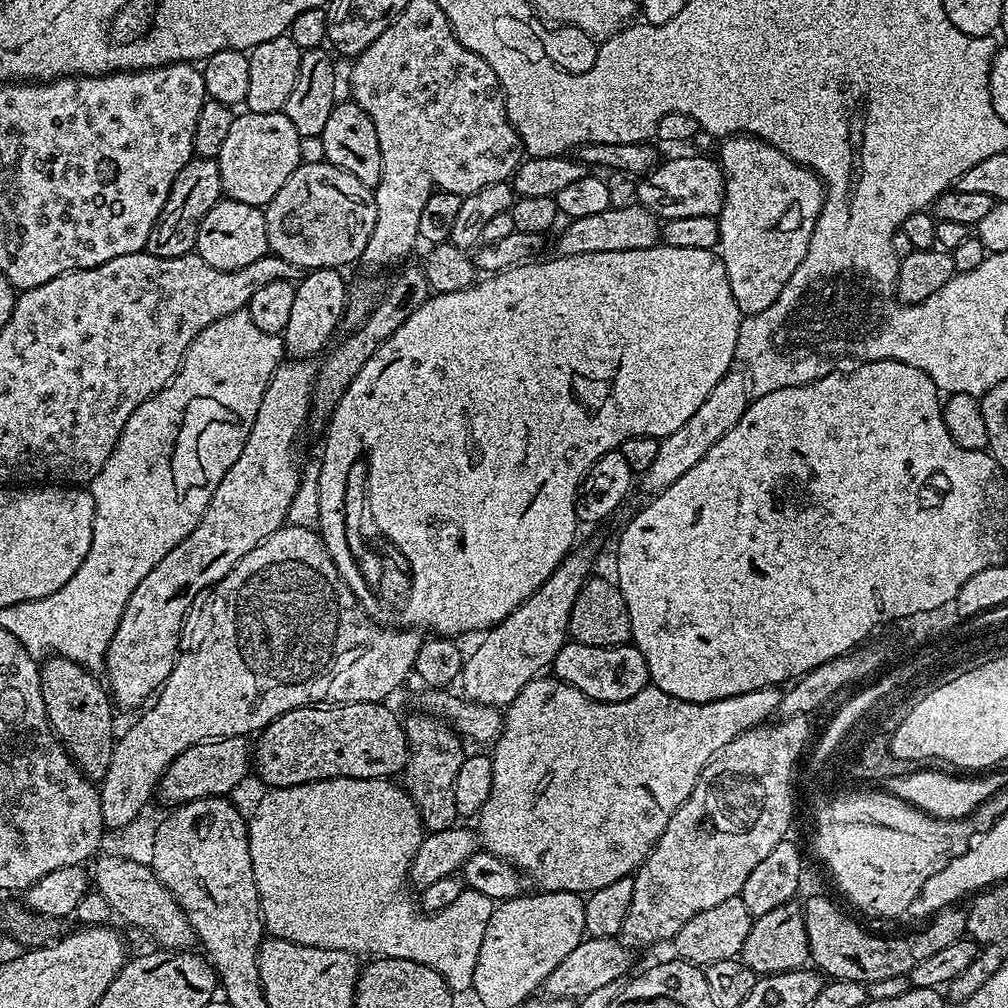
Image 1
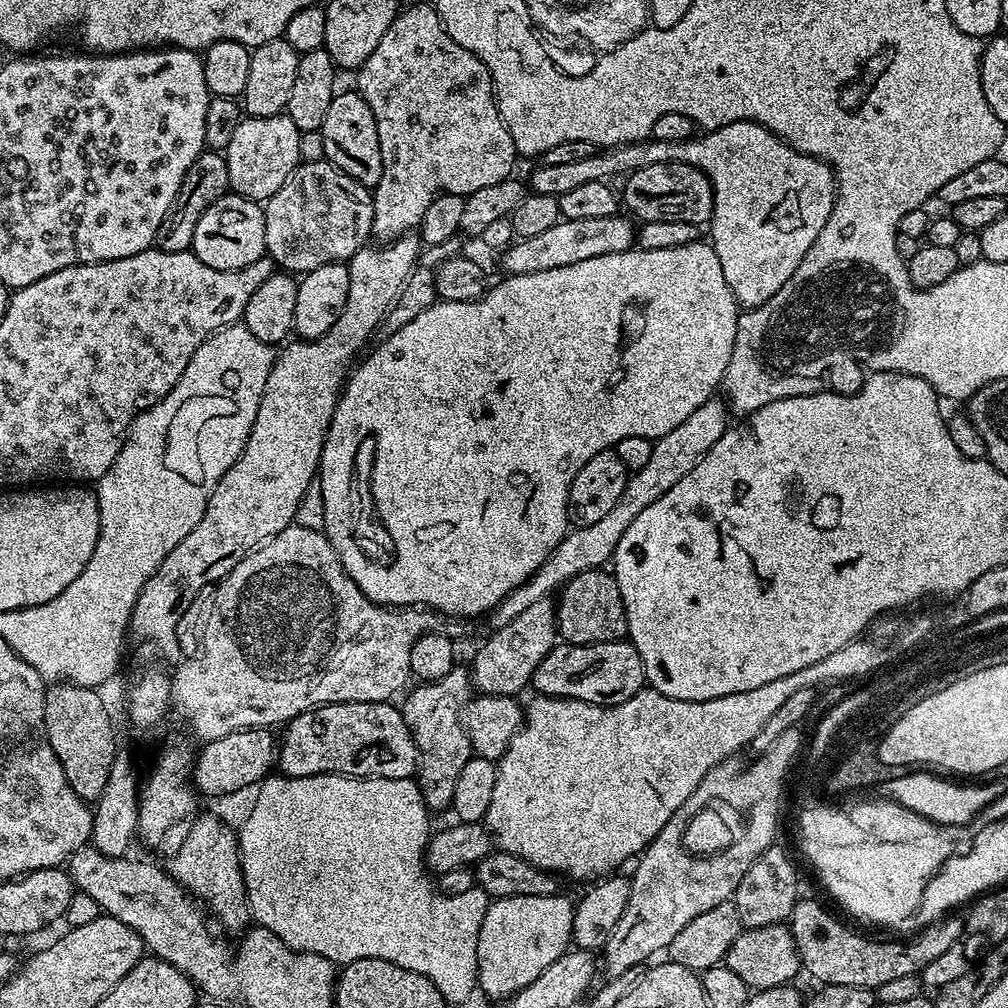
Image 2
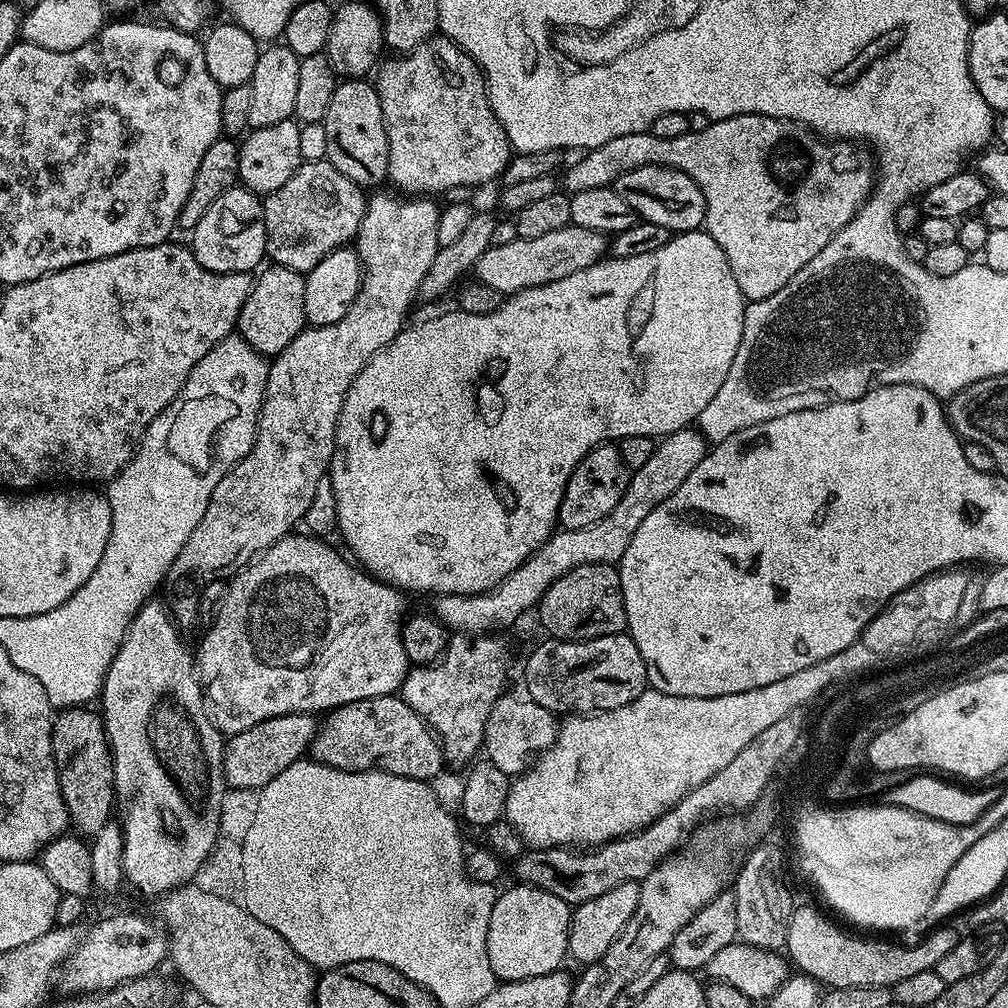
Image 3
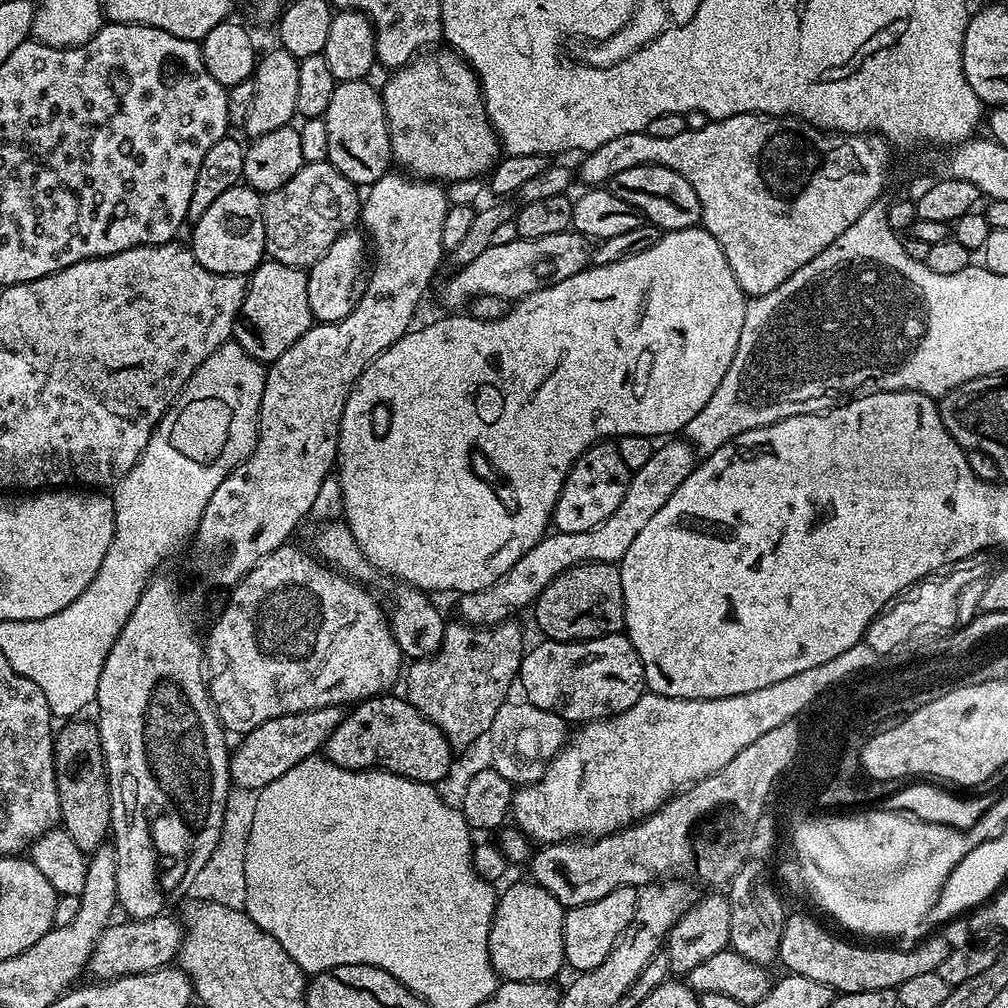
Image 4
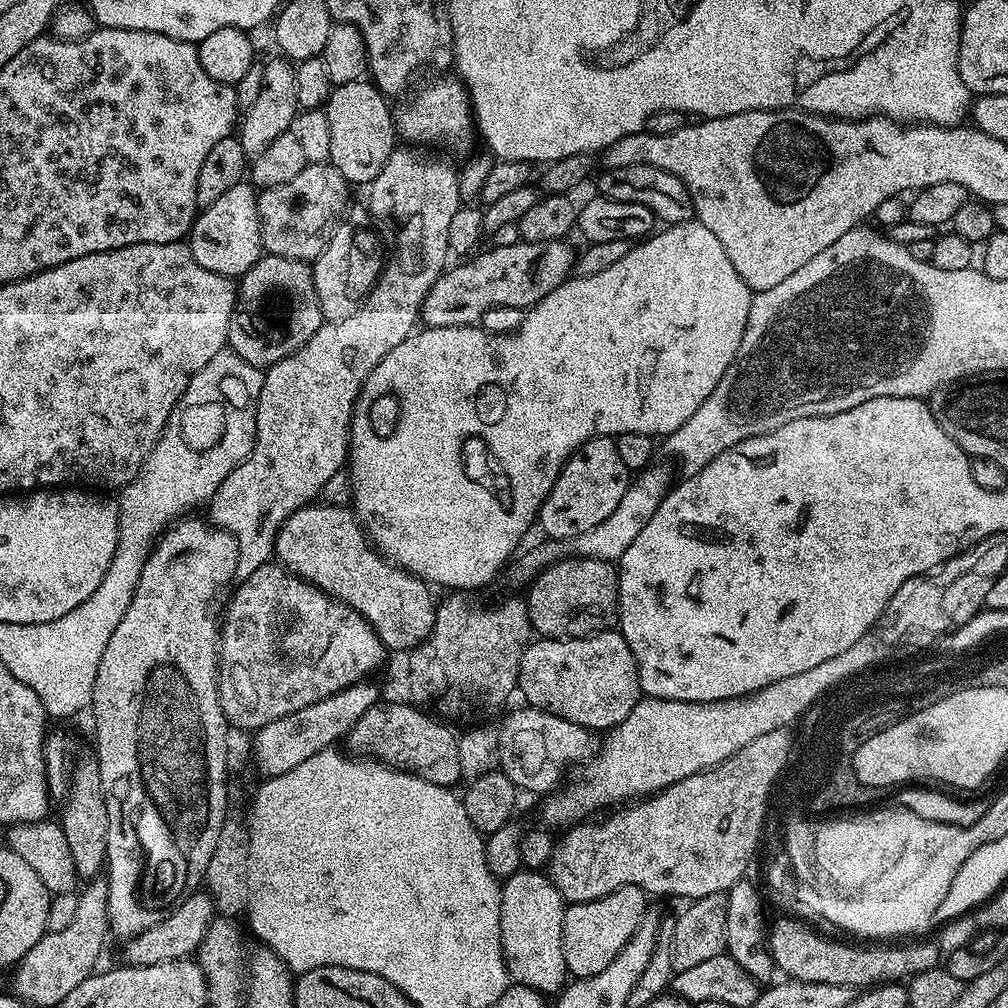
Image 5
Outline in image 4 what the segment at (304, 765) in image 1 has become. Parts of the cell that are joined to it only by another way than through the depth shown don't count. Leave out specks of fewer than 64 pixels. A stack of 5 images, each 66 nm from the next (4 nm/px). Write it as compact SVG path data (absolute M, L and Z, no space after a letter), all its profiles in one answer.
M381 694L369 696L361 700L338 722L330 738L323 746L323 755L339 768L354 768L357 770L383 770L394 772L397 776L405 776L423 784L439 785L439 780L452 768L454 749L448 743L442 730L436 724L431 724L425 716L412 704L409 704L403 695Z

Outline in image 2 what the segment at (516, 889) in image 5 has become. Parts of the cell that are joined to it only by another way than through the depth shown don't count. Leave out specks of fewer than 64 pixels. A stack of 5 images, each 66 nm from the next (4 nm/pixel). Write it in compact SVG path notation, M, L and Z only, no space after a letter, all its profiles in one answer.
M563 894L493 899L478 934L479 991L484 991L493 1002L499 1002L530 986L550 962L558 962L560 955L569 951L573 926L574 904Z

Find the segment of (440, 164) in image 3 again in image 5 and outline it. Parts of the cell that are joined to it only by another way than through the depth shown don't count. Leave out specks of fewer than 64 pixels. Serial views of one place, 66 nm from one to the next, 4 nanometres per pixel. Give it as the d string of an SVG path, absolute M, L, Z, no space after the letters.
M455 75L448 76L445 80L436 80L428 84L409 104L404 104L394 112L396 135L408 146L424 146L420 144L449 144L456 152L468 152L472 148L472 136L474 140L474 117L472 115L472 103L468 101L468 91L464 84Z

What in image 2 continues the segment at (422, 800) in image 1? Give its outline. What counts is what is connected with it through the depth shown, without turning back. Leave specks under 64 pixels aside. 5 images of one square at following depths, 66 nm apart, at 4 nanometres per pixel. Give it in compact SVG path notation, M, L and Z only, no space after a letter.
M457 666L450 670L450 674L446 674L446 678L420 682L415 686L417 688L412 693L409 691L403 697L405 700L404 704L402 703L402 711L406 726L420 752L420 793L429 809L447 809L454 798L454 782L458 782L462 766L466 766L466 762L474 755L468 729L464 727L462 719L462 709L474 695L472 677L467 667Z

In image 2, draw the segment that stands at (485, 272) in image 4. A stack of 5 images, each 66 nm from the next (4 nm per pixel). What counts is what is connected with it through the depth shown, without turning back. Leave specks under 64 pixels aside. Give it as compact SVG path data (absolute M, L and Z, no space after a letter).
M624 214L606 218L561 218L543 234L525 240L517 239L503 249L503 271L509 276L534 274L538 270L554 270L554 266L574 266L574 262L586 262L586 258L602 258L602 254L627 252L637 243L637 229L631 223L633 221Z

